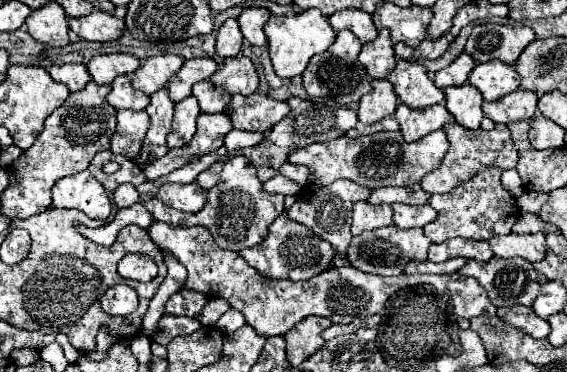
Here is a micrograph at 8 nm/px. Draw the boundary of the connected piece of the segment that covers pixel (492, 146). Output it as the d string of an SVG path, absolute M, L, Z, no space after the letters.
M452 122L450 126L444 126L444 132L448 136L450 148L440 164L438 170L434 170L432 174L426 174L426 178L422 178L420 186L428 192L428 194L444 194L450 192L452 188L456 188L460 182L464 182L466 178L470 178L472 174L476 174L478 170L484 170L488 164L496 164L502 170L514 168L518 162L518 152L514 150L512 138L510 138L510 130L506 124L496 124L494 130L486 132L482 128L478 130L466 130L460 124Z

